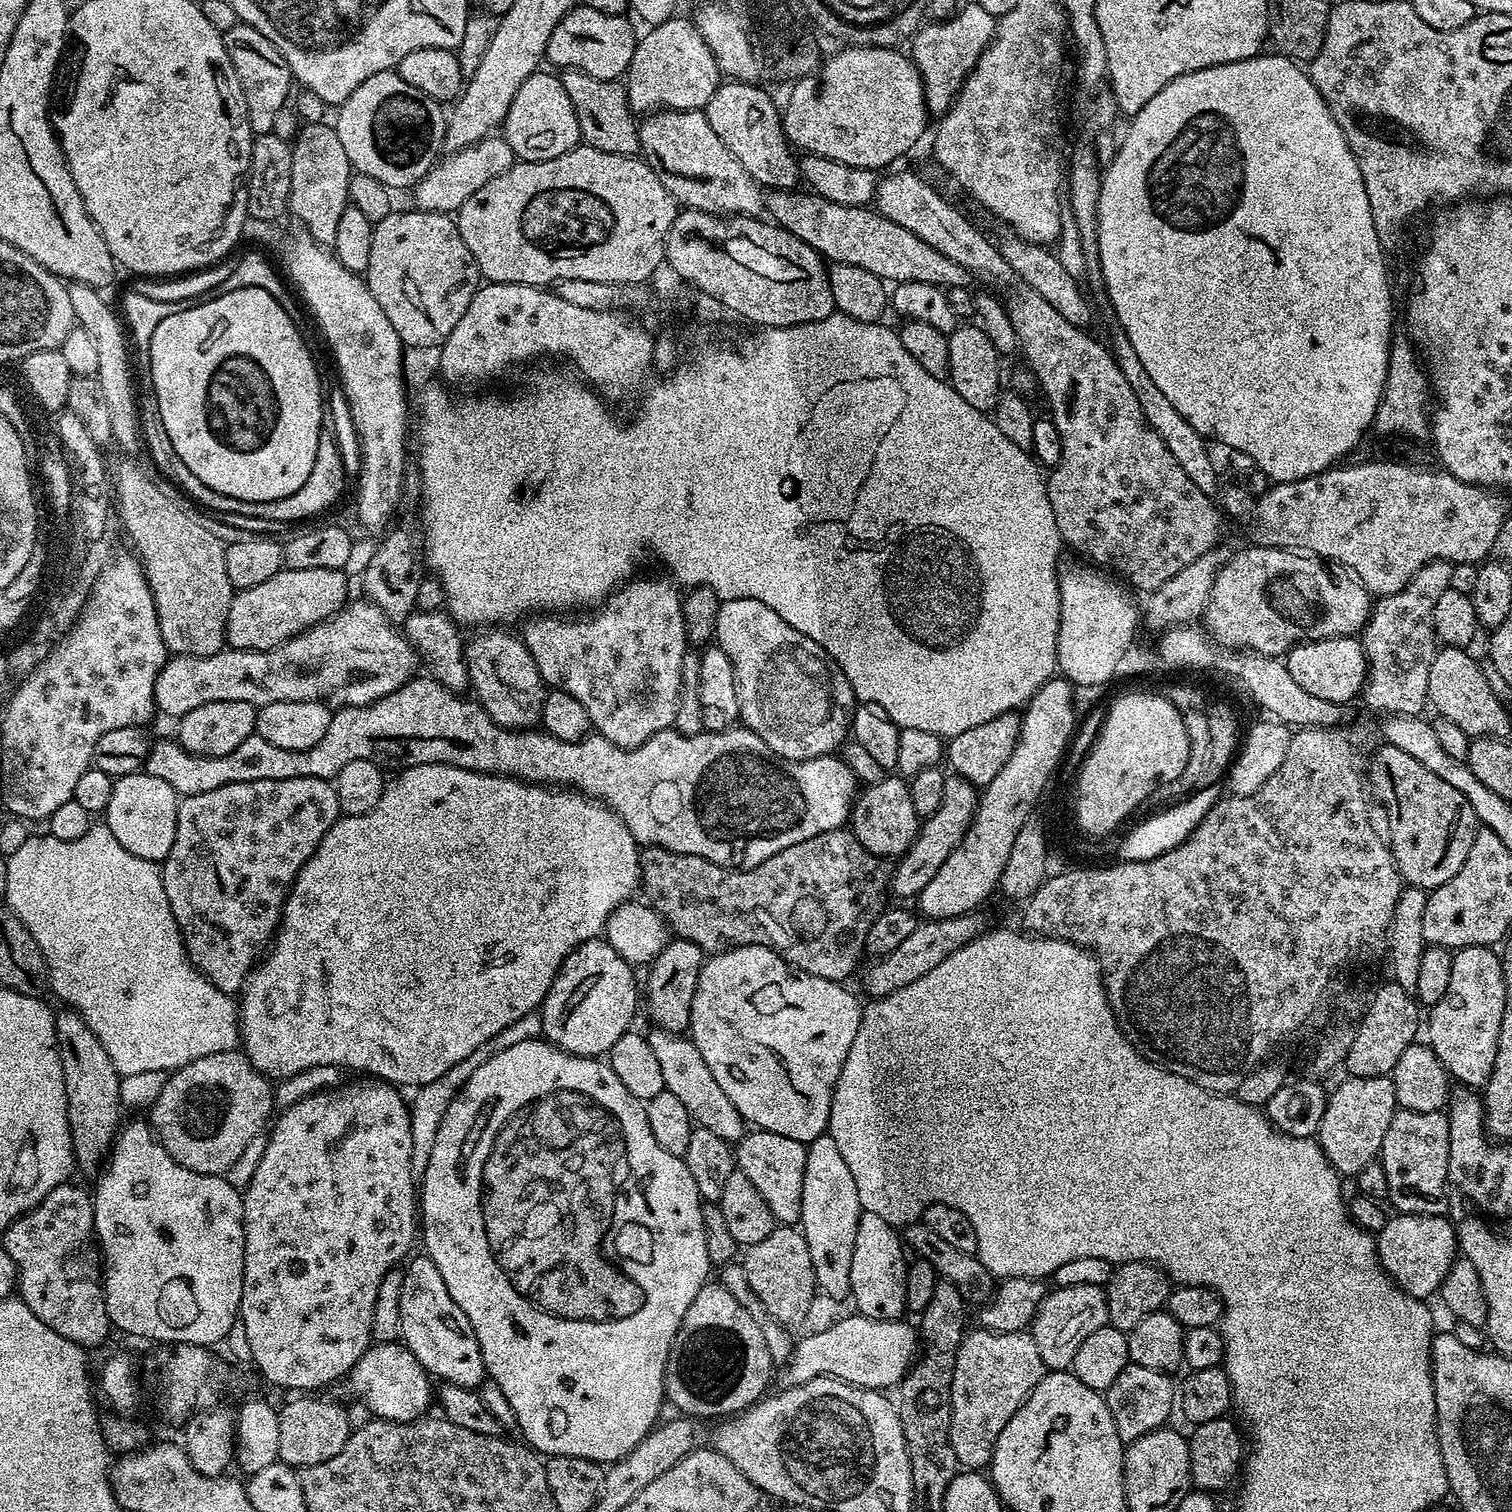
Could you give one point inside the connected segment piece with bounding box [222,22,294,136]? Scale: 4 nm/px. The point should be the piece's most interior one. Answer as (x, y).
(262, 72)

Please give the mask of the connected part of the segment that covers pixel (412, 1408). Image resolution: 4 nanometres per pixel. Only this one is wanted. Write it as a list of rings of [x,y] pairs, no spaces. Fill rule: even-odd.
[[[403,1342],[395,1344],[373,1343],[358,1358],[358,1362],[348,1371],[342,1387],[357,1401],[368,1407],[369,1413],[378,1420],[410,1422],[418,1420],[434,1404],[434,1384],[430,1375],[419,1364],[418,1358]]]

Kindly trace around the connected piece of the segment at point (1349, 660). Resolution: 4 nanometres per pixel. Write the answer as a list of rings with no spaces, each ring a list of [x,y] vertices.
[[[1335,636],[1325,640],[1306,640],[1286,653],[1286,663],[1290,670],[1290,678],[1302,686],[1309,694],[1317,698],[1326,698],[1326,702],[1335,704],[1352,704],[1363,693],[1364,679],[1368,677],[1368,660],[1364,657],[1363,643],[1356,636]]]

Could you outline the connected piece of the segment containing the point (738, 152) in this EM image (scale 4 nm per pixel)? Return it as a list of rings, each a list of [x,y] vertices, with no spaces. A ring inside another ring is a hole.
[[[724,82],[718,90],[714,90],[714,98],[704,107],[703,114],[710,122],[714,134],[722,138],[726,150],[742,162],[742,166],[754,179],[756,183],[768,190],[792,190],[801,183],[800,160],[794,151],[793,145],[789,144],[787,136],[784,135],[784,121],[778,104],[772,101],[768,92],[760,89],[761,85],[756,82]]]

